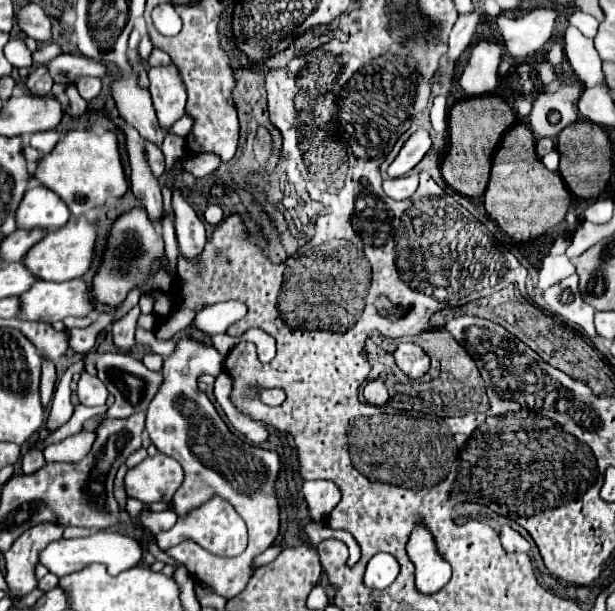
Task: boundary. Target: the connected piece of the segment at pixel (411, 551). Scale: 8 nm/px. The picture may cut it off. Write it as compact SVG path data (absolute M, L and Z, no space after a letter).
M418 524L412 530L406 552L416 566L416 588L422 594L434 594L450 580L450 562L440 556L434 534L426 526Z

